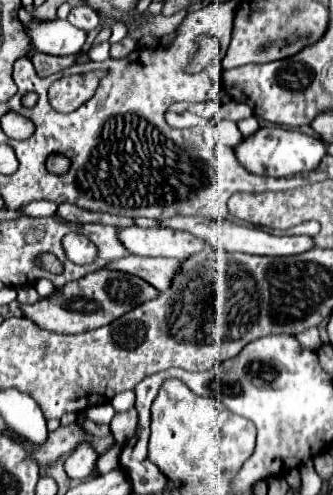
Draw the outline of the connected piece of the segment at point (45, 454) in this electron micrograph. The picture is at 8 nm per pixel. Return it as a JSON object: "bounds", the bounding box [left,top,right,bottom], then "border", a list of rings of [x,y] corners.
{"bounds":[33,424,89,464],"border":[[[79,424],[59,426],[55,432],[49,432],[49,444],[45,444],[45,448],[35,448],[33,458],[39,464],[53,462],[61,454],[71,452],[73,448],[77,448],[85,440],[89,440],[89,436],[83,430],[79,430]]]}

